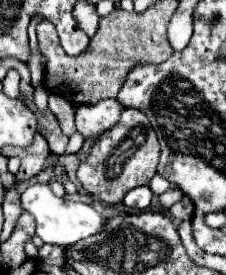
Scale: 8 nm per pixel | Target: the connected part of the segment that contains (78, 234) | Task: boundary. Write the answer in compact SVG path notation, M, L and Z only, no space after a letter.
M35 183L35 185L27 187L25 193L21 193L21 209L33 215L33 219L37 223L37 235L41 237L43 243L61 245L61 247L73 245L89 235L95 235L105 225L105 217L99 215L91 205L55 197L49 183Z

